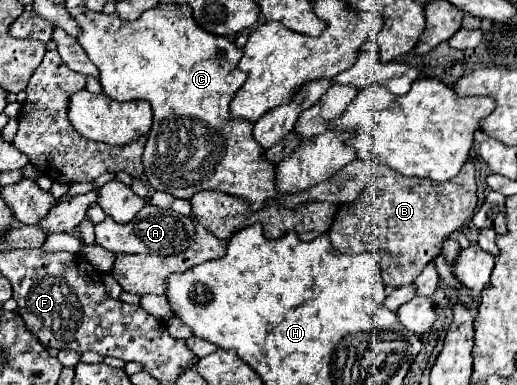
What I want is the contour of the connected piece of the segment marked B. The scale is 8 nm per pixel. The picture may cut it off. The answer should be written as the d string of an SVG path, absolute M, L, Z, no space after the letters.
M468 160L458 176L448 182L434 182L426 178L408 178L398 172L390 172L384 176L378 176L376 182L368 184L362 190L362 196L350 204L342 204L338 208L336 220L330 226L330 242L338 252L364 252L364 250L376 250L382 256L380 270L384 276L384 284L390 288L406 286L416 280L416 276L424 270L424 266L434 260L434 256L442 250L442 240L448 238L452 232L460 230L468 218L472 218L476 208L476 180L474 180L474 164Z

